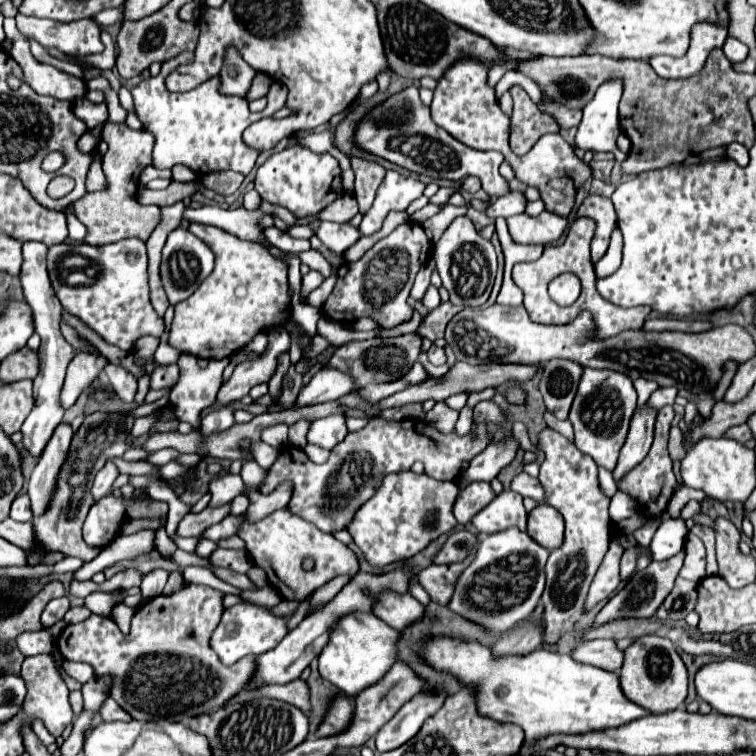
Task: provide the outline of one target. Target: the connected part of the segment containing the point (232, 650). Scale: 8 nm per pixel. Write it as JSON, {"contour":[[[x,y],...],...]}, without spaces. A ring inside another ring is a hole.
{"contour":[[[239,602],[231,608],[225,608],[221,624],[217,626],[213,638],[211,638],[211,648],[219,654],[223,664],[235,664],[247,654],[259,656],[261,652],[267,652],[277,646],[279,640],[283,640],[287,634],[287,622],[281,616],[271,614],[267,608],[261,608],[259,604],[251,602]]]}

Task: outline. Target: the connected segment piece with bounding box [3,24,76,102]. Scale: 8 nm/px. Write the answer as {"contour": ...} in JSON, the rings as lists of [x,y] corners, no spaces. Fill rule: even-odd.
{"contour":[[[5,26],[5,34],[15,40],[13,48],[11,48],[11,56],[13,60],[21,66],[25,82],[43,96],[53,96],[59,100],[69,100],[69,102],[76,101],[76,86],[71,86],[71,74],[57,70],[55,66],[49,64],[41,64],[31,56],[29,50],[29,42],[25,40],[23,34],[17,32],[17,28],[7,28]]]}

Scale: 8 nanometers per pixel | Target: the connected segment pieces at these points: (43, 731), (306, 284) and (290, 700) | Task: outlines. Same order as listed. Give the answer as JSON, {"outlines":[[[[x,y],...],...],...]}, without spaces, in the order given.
{"outlines":[[[[35,718],[35,720],[31,722],[31,726],[33,726],[33,732],[35,732],[43,742],[45,742],[45,746],[49,746],[49,744],[53,744],[53,742],[55,742],[55,736],[45,728],[45,724],[43,724],[41,720],[37,720],[37,718]]],[[[311,270],[309,274],[303,276],[303,282],[301,282],[301,302],[303,302],[303,304],[307,304],[309,292],[313,292],[317,286],[321,286],[322,282],[323,276],[321,276],[319,272],[315,272],[315,270]]],[[[293,680],[293,682],[289,682],[289,684],[285,684],[285,686],[263,686],[261,690],[253,690],[253,691],[243,691],[237,694],[237,696],[234,696],[229,702],[231,701],[240,701],[240,702],[247,702],[247,700],[254,700],[255,698],[275,698],[275,700],[285,700],[287,704],[295,704],[299,710],[303,710],[305,714],[309,714],[311,712],[311,702],[309,702],[309,684],[307,682],[303,682],[303,680]]]]}

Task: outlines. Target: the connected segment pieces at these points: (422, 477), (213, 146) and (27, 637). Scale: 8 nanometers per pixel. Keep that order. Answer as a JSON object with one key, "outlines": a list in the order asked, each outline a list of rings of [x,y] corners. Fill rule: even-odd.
{"outlines":[[[[411,470],[387,474],[373,498],[355,512],[347,532],[361,548],[369,566],[383,568],[393,562],[405,562],[453,530],[457,522],[451,508],[457,492],[459,488],[453,482],[439,482],[427,474],[415,474]]],[[[193,52],[177,54],[175,58],[163,62],[161,72],[157,76],[149,76],[141,80],[133,90],[133,106],[137,118],[143,122],[143,128],[155,134],[155,144],[152,152],[152,165],[155,168],[173,168],[177,164],[183,164],[191,168],[195,174],[209,174],[217,170],[233,170],[239,174],[249,174],[255,166],[255,160],[259,152],[255,148],[249,148],[243,142],[243,130],[257,122],[261,116],[273,116],[279,108],[285,106],[288,89],[281,82],[275,82],[267,94],[267,108],[263,112],[251,112],[247,108],[245,98],[235,96],[223,96],[217,92],[217,80],[211,78],[203,82],[201,86],[183,92],[173,94],[165,88],[165,78],[169,72],[173,72],[177,66],[191,62]]],[[[47,630],[39,632],[23,632],[17,638],[17,648],[23,656],[37,656],[37,654],[51,654],[55,650],[55,638]]]]}

